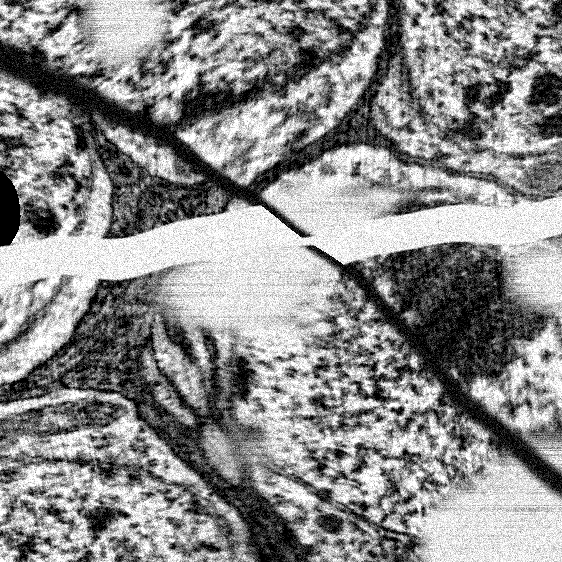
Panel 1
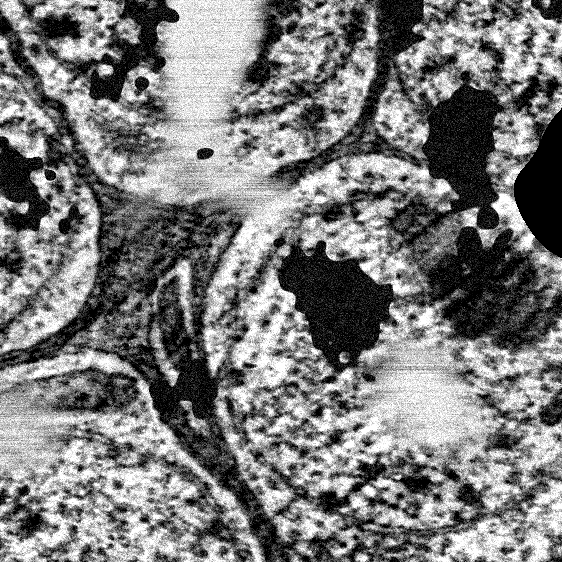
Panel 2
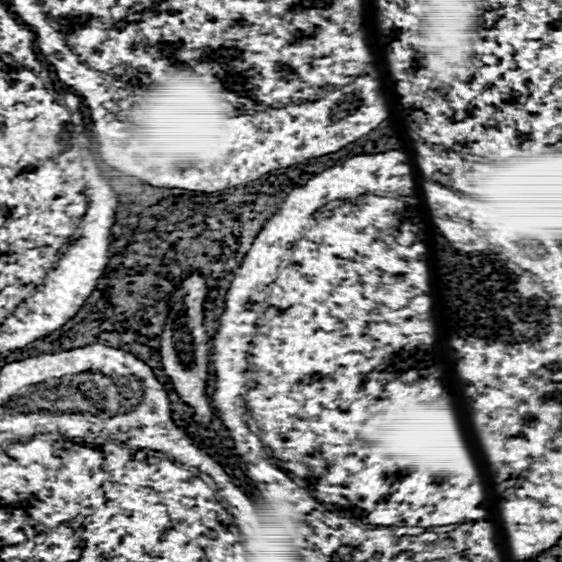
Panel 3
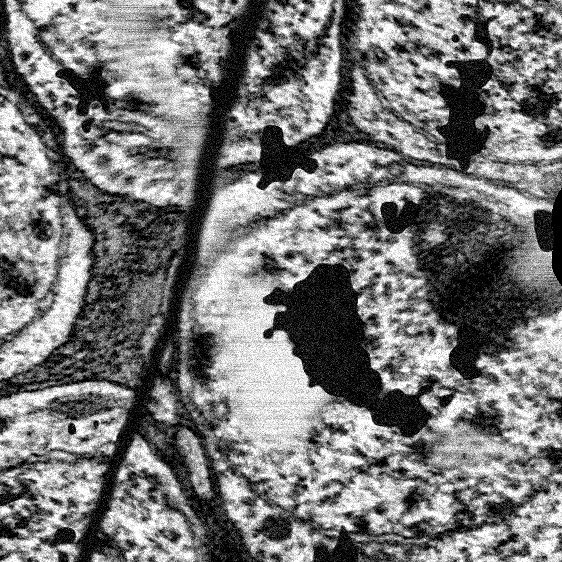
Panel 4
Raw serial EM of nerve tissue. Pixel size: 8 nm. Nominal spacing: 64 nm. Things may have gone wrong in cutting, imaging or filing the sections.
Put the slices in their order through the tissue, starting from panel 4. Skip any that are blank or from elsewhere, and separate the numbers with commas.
4, 1, 2, 3

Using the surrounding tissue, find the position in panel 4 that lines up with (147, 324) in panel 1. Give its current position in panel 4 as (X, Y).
(157, 308)

